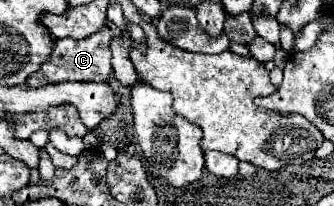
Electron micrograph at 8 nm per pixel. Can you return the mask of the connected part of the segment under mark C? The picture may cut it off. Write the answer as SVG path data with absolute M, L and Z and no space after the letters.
M107 22L107 26L101 28L101 32L95 32L93 36L87 36L83 40L73 40L73 38L57 40L51 60L45 62L37 72L33 72L33 76L25 80L25 86L39 88L59 82L107 82L111 76L109 42L113 36L121 36L121 30L113 22Z

